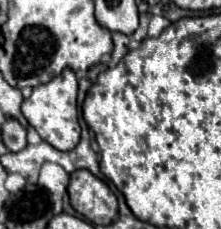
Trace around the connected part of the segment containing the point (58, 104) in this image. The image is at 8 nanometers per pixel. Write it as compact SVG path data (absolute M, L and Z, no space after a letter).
M70 68L60 76L52 78L48 84L36 86L32 96L22 102L22 112L30 126L38 130L42 140L52 144L58 150L72 150L80 142L80 124L78 124L78 80Z

